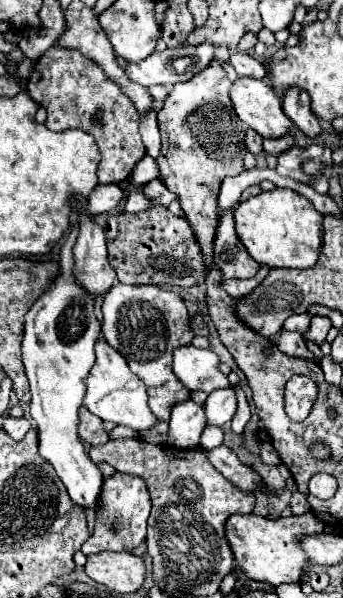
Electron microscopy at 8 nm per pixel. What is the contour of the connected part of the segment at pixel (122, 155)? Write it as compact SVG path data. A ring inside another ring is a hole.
M52 45L34 65L34 71L28 79L28 95L46 109L48 129L82 129L94 137L102 153L102 161L98 165L100 183L120 183L128 179L134 165L146 155L138 131L140 117L134 109L134 103L114 81L106 77L98 63L80 51Z

